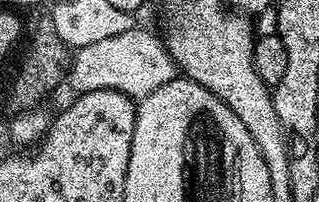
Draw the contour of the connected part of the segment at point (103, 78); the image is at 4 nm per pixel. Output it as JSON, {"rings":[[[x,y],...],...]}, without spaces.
{"rings":[[[135,26],[122,34],[76,49],[70,61],[67,82],[78,95],[97,89],[117,89],[134,100],[140,100],[154,93],[159,86],[176,79],[178,74],[179,69],[162,39],[141,26]]]}

